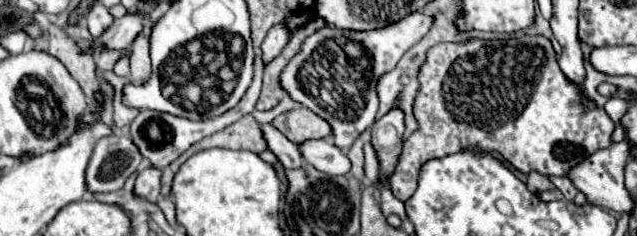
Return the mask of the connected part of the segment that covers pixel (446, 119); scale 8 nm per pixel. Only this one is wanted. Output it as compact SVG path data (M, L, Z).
M523 35L509 39L467 39L461 43L437 43L427 51L425 63L419 69L419 93L413 103L413 113L419 129L403 141L403 151L389 181L393 195L407 201L415 193L419 165L431 157L445 157L459 149L479 147L497 151L517 171L539 171L543 175L565 177L575 165L591 153L607 149L615 131L613 119L605 109L587 99L579 85L571 83L559 63L551 41L543 35Z

